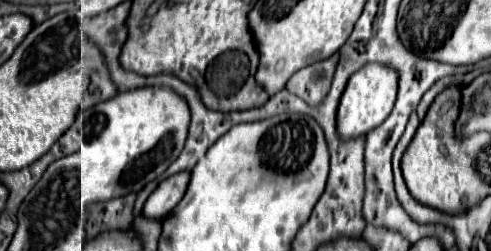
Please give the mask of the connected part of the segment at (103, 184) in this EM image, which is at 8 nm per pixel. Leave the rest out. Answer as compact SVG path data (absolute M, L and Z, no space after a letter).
M142 87L118 93L100 103L100 115L100 135L64 159L68 163L66 169L79 173L82 205L138 193L146 183L162 175L180 155L190 123L188 103L166 87Z

